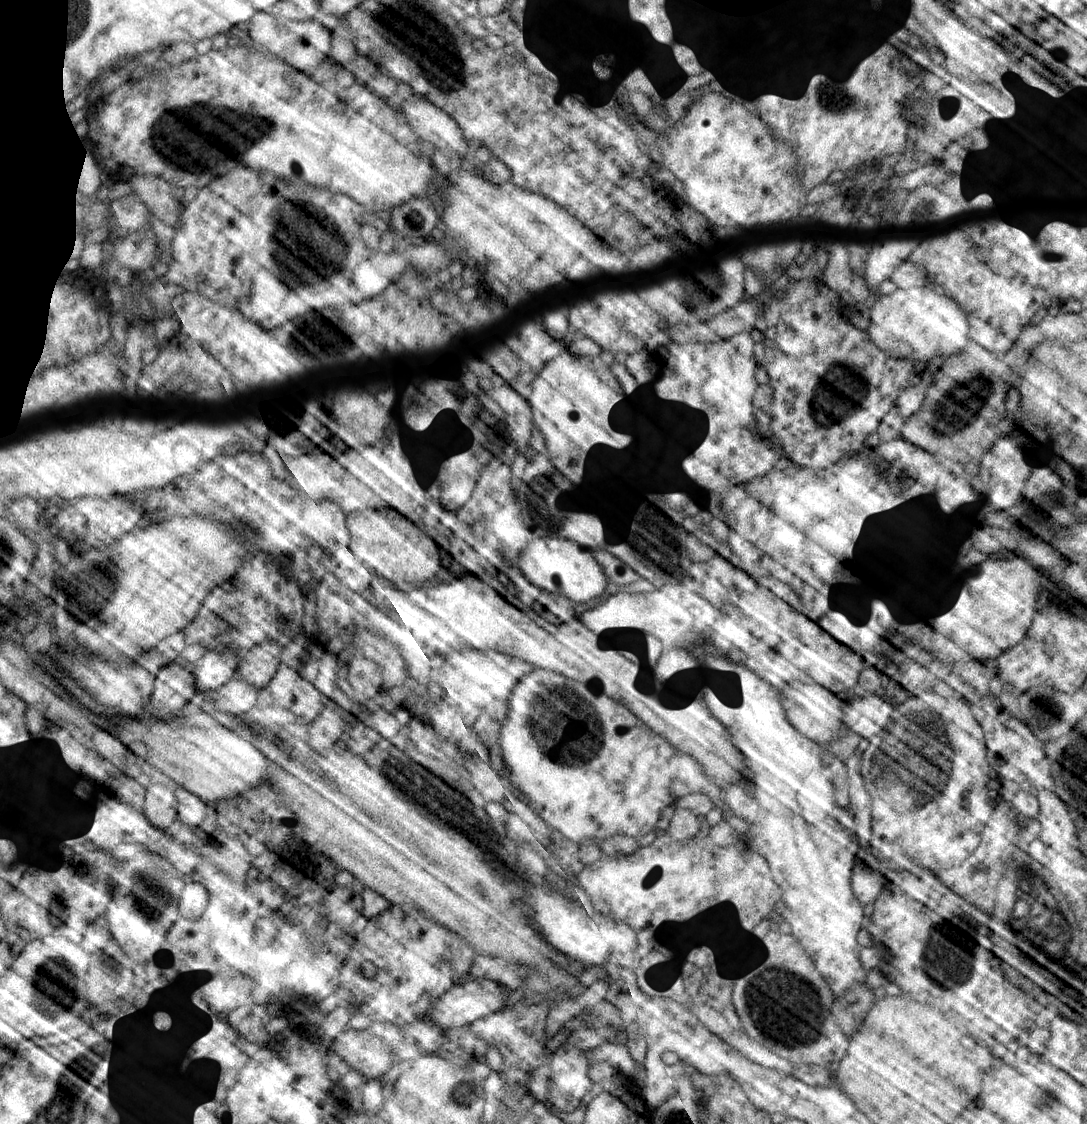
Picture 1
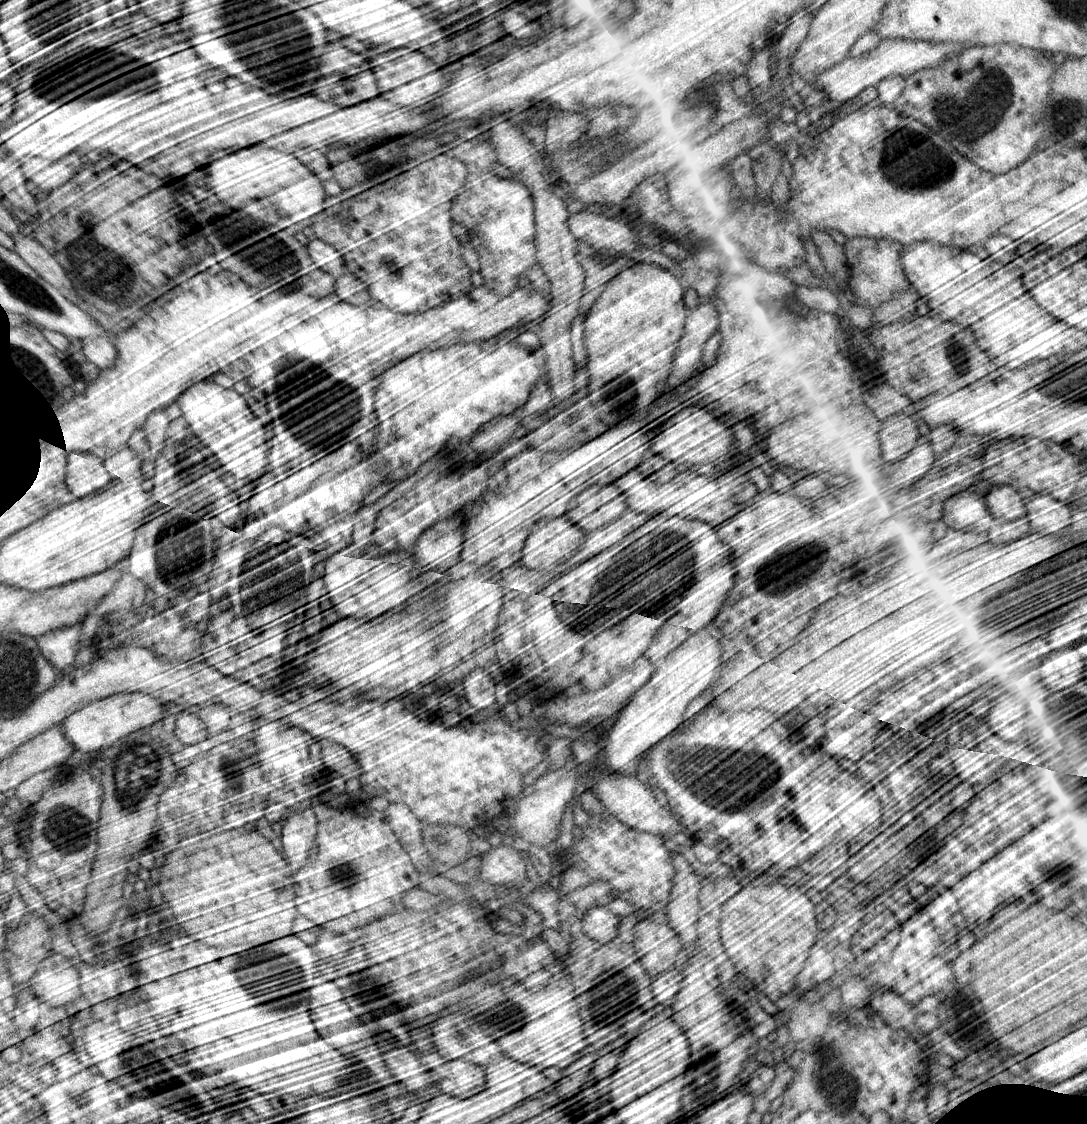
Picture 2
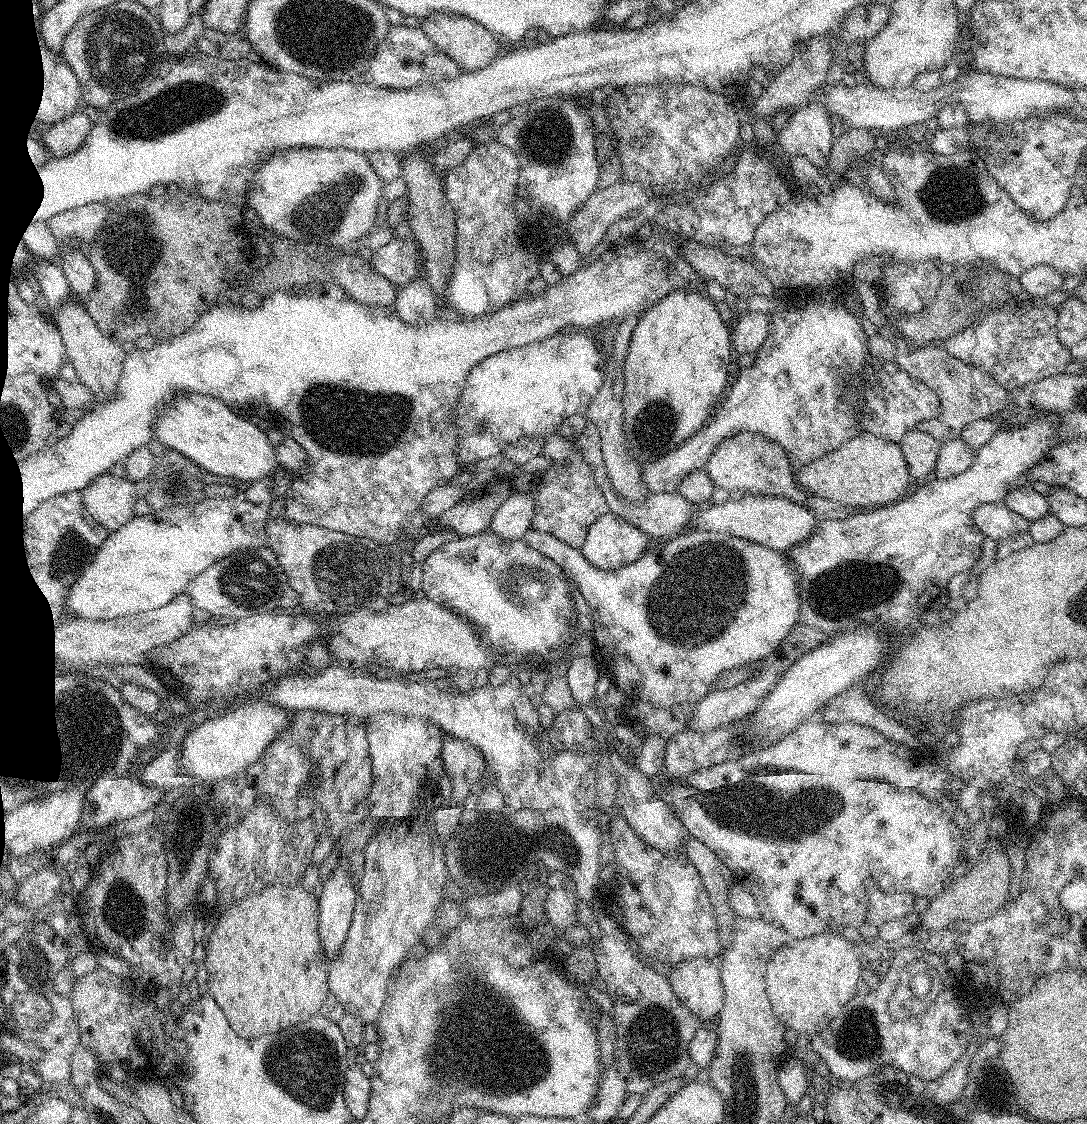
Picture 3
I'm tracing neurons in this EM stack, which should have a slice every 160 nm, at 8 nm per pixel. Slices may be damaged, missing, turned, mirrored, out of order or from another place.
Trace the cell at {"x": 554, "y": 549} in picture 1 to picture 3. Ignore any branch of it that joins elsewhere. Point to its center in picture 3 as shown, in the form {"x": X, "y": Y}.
{"x": 749, "y": 462}

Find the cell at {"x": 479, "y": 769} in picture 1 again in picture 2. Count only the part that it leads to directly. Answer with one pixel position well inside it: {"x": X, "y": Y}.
{"x": 667, "y": 641}

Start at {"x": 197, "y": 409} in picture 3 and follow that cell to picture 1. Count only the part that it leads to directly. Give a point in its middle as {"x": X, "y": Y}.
{"x": 990, "y": 608}

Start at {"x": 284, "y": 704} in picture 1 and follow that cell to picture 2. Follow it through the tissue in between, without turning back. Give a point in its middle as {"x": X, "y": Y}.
{"x": 949, "y": 543}

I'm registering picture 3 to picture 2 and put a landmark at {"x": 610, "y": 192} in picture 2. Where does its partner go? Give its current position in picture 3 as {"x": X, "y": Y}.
{"x": 670, "y": 193}

